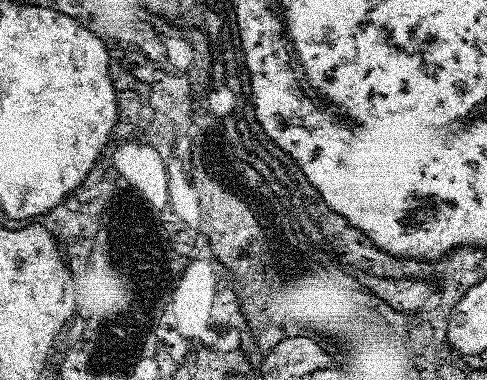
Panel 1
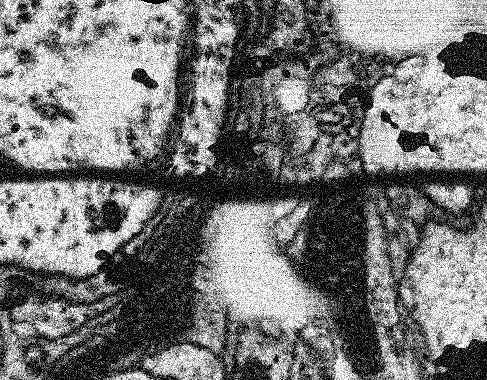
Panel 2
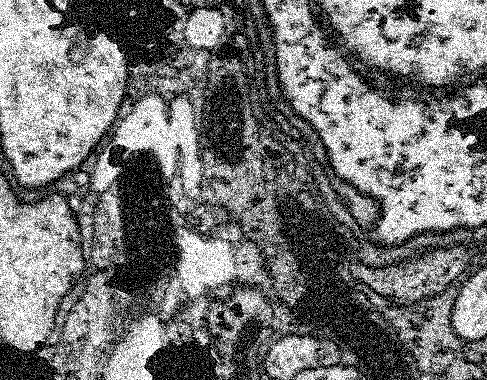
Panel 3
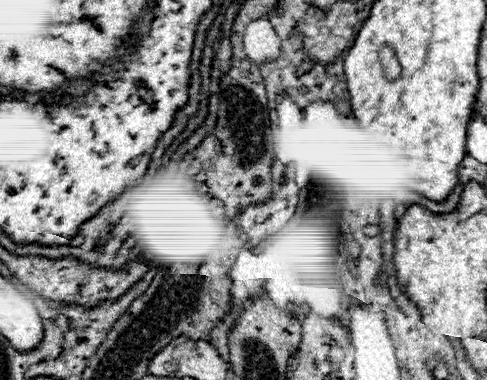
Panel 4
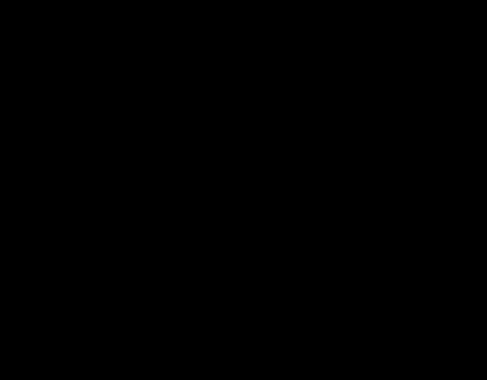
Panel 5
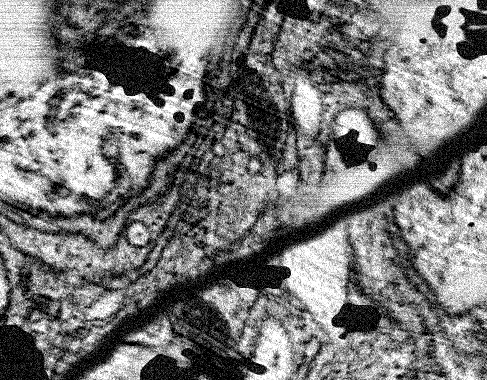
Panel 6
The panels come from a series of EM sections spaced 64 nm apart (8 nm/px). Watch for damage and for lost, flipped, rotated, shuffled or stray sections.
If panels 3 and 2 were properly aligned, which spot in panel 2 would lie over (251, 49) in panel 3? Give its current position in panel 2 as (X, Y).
(238, 110)

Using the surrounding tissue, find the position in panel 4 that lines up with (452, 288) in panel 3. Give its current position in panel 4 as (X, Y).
(46, 310)

